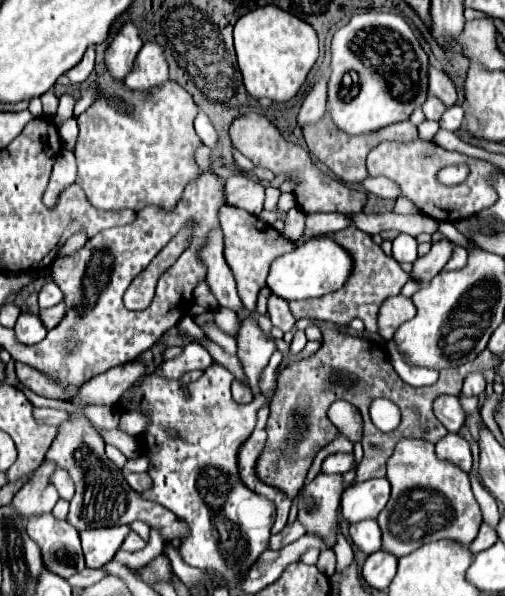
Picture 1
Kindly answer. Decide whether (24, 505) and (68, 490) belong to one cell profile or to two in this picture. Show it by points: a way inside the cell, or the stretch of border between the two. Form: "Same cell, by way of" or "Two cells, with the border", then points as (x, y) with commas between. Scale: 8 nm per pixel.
Two cells, with the border (55, 470), (55, 472), (51, 475), (49, 481), (56, 487), (56, 490), (58, 491), (58, 494), (60, 495), (61, 499)

